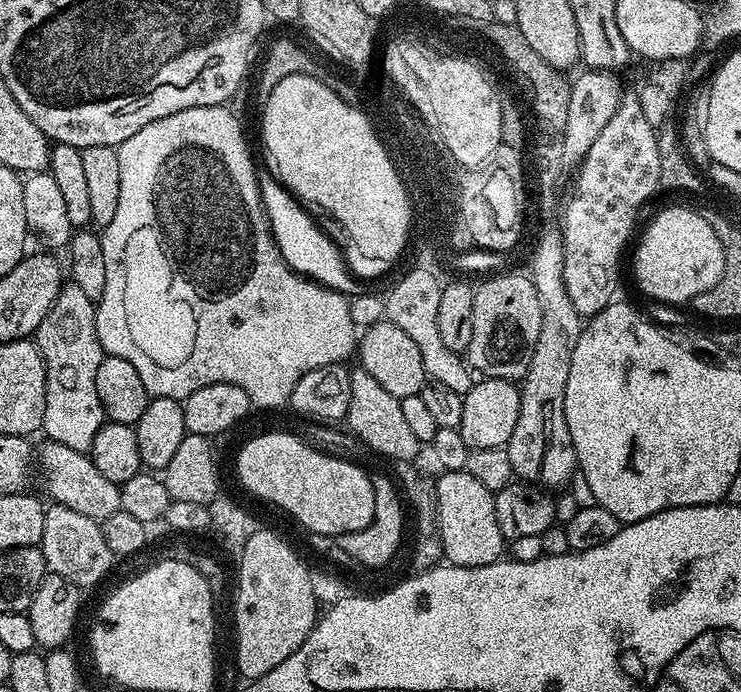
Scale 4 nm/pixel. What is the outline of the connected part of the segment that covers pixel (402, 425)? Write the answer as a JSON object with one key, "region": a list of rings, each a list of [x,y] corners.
{"region":[[[363,370],[352,372],[350,386],[350,410],[346,417],[347,431],[366,449],[385,456],[388,460],[412,460],[422,451],[422,445],[402,414],[400,399],[390,390],[385,390],[378,381],[370,378],[370,374]]]}

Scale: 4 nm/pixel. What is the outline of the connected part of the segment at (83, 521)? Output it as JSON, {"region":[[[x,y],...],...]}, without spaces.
{"region":[[[49,503],[44,509],[42,542],[38,546],[48,563],[51,575],[66,578],[81,590],[92,588],[112,568],[114,557],[104,537],[104,529],[94,518],[70,510],[70,506]]]}

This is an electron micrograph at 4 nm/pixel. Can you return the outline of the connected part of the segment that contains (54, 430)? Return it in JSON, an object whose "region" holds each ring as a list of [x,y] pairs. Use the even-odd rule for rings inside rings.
{"region":[[[71,282],[65,283],[54,306],[46,314],[46,318],[42,318],[38,330],[34,333],[34,343],[42,354],[46,366],[46,414],[43,435],[46,434],[48,440],[58,442],[62,446],[70,446],[70,450],[87,453],[92,447],[94,434],[106,422],[102,402],[98,402],[96,389],[98,366],[106,355],[96,333],[96,304],[90,298],[86,298],[85,292],[79,286]]]}

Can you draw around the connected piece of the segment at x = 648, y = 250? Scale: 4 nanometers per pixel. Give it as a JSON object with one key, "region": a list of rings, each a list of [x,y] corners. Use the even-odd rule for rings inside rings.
{"region":[[[664,208],[648,224],[648,229],[635,241],[636,257],[632,260],[632,268],[636,271],[636,280],[645,292],[649,301],[660,301],[677,306],[687,305],[698,294],[710,290],[722,278],[724,269],[724,247],[714,234],[707,215],[695,212],[692,208]]]}

